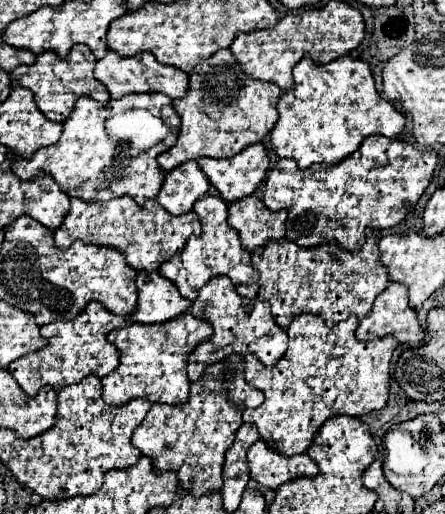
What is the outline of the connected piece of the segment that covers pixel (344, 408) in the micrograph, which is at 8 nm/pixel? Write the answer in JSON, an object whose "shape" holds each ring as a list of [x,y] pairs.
{"shape":[[[296,316],[294,322],[288,328],[288,350],[282,356],[282,360],[266,368],[262,366],[256,358],[250,354],[246,356],[246,382],[258,390],[264,392],[264,404],[256,410],[246,410],[244,418],[250,424],[258,426],[260,438],[268,444],[270,450],[282,454],[282,456],[294,456],[294,454],[304,454],[320,426],[334,416],[346,414],[346,416],[364,416],[372,410],[382,410],[388,402],[388,390],[390,390],[390,358],[394,348],[398,346],[394,336],[386,336],[384,340],[372,340],[368,344],[356,340],[354,330],[358,326],[358,320],[350,316],[348,320],[328,328],[320,316]]]}

